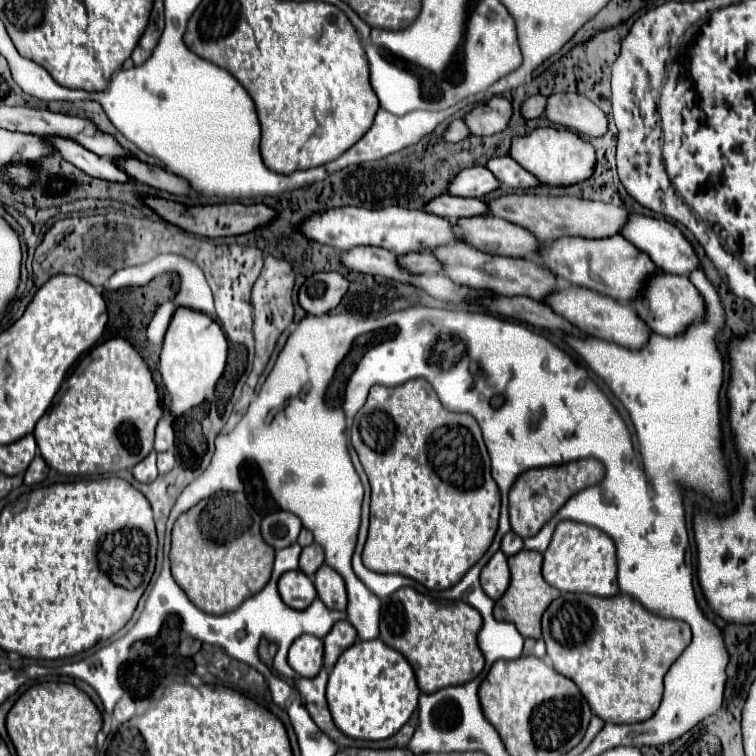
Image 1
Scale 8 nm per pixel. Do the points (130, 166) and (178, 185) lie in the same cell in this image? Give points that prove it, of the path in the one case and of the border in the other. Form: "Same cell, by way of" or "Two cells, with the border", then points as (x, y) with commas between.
Same cell, by way of (154, 180)

